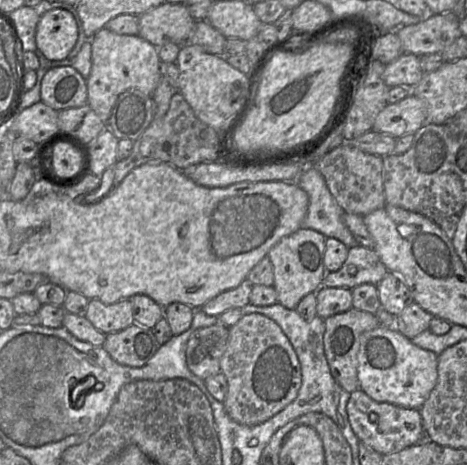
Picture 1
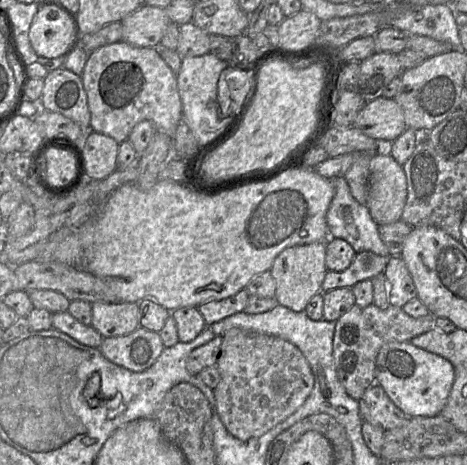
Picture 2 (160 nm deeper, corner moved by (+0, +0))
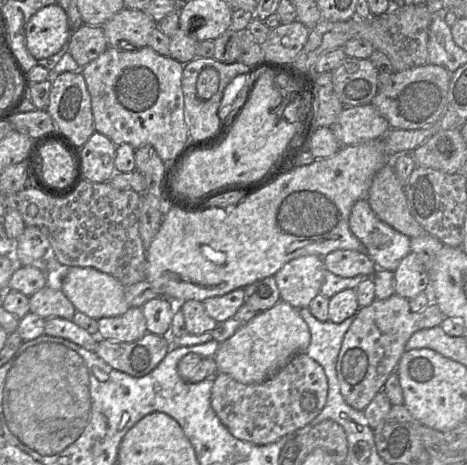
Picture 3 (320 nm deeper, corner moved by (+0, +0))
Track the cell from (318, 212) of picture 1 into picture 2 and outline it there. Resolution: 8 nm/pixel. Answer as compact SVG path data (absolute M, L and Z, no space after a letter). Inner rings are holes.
M343 176L332 180L335 193L326 214L330 238L344 239L356 253L370 251L391 257L366 205L355 200Z

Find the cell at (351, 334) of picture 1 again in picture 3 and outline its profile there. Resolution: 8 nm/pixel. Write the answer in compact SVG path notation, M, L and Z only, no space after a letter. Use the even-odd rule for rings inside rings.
M395 293L387 299L374 299L370 305L360 307L343 338L336 364L340 392L345 402L358 411L365 410L376 394L383 390L390 374L396 371L410 337L419 330L440 326L444 318L435 303L413 312L409 300Z

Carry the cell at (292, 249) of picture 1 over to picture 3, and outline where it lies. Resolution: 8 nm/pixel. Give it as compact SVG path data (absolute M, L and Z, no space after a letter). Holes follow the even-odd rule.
M316 255L289 261L273 276L281 300L296 309L308 308L320 293L325 271L323 258Z

